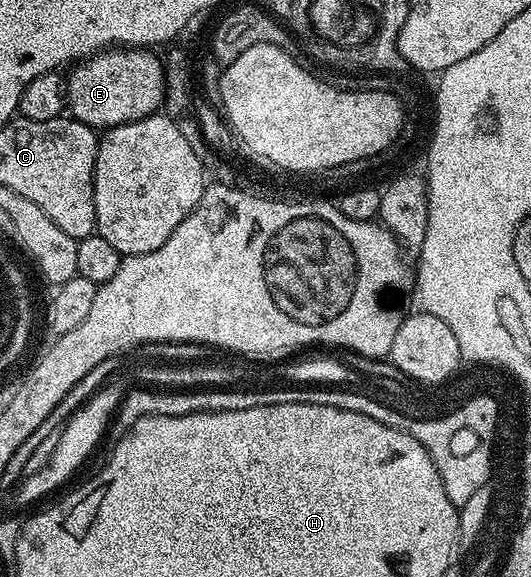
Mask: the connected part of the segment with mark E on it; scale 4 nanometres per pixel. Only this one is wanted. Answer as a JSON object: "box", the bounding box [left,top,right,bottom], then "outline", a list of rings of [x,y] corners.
{"box":[65,48,164,128],"outline":[[[108,48],[70,67],[71,75],[65,78],[65,106],[70,117],[92,128],[110,128],[136,122],[156,113],[164,105],[164,59],[151,48]]]}

